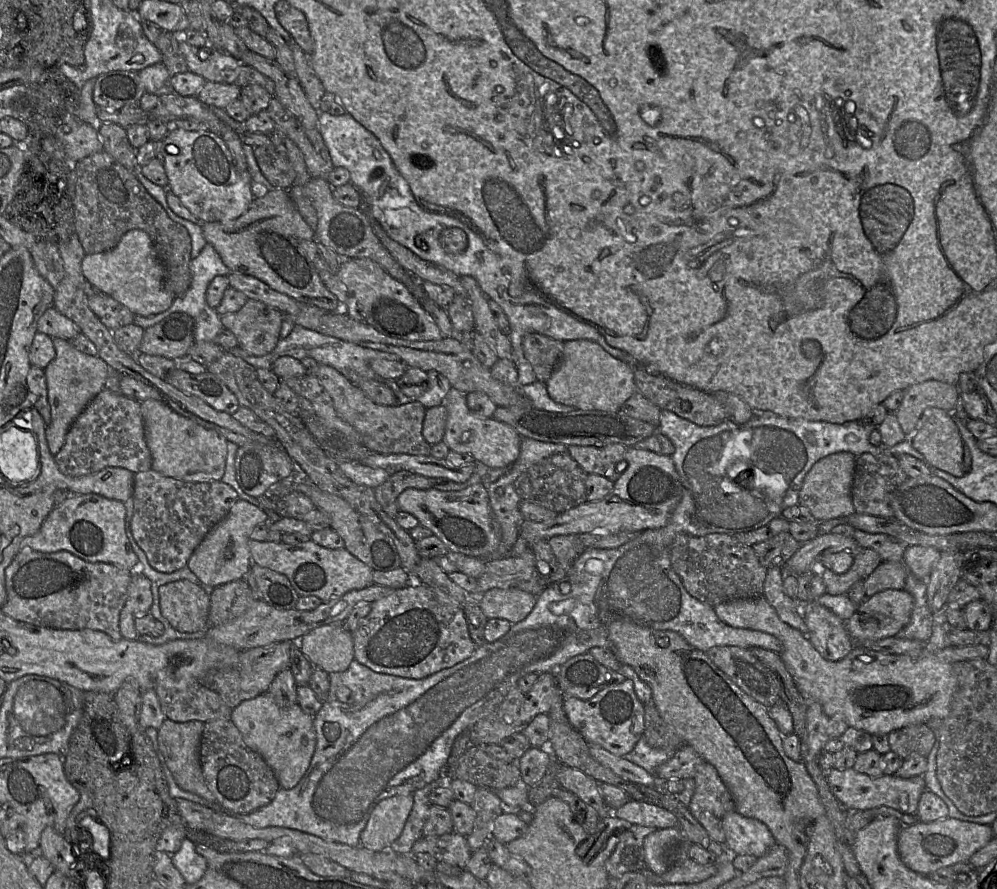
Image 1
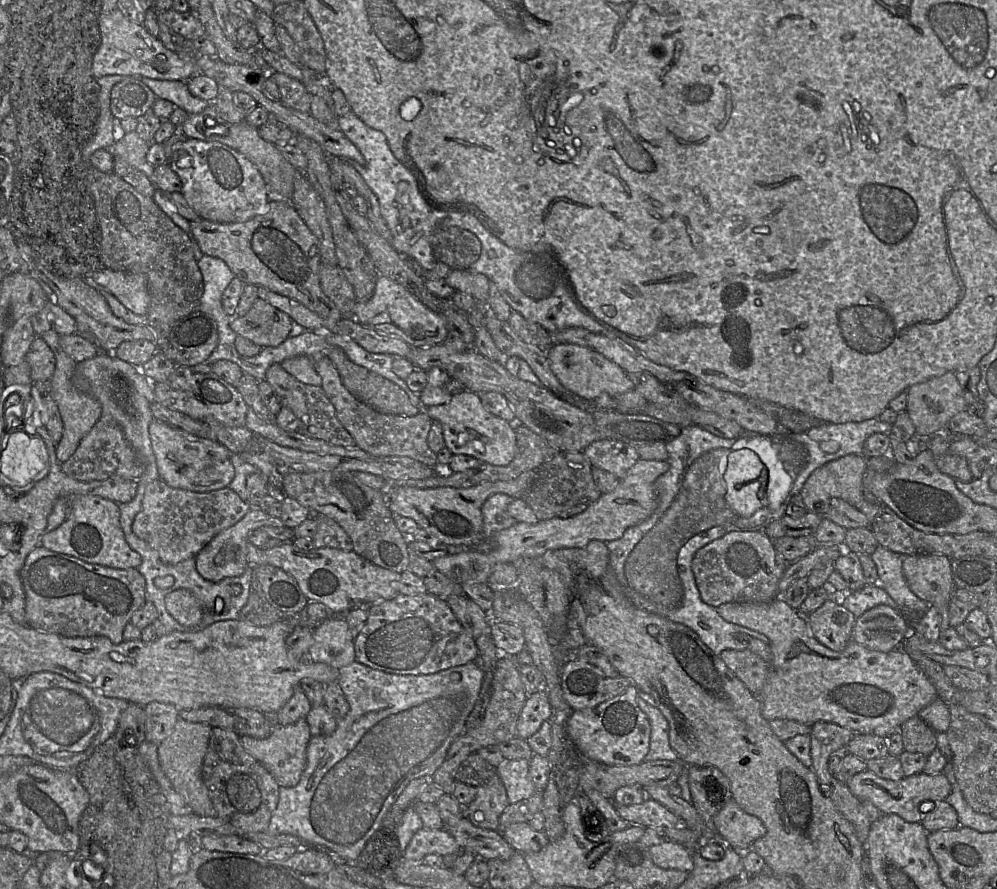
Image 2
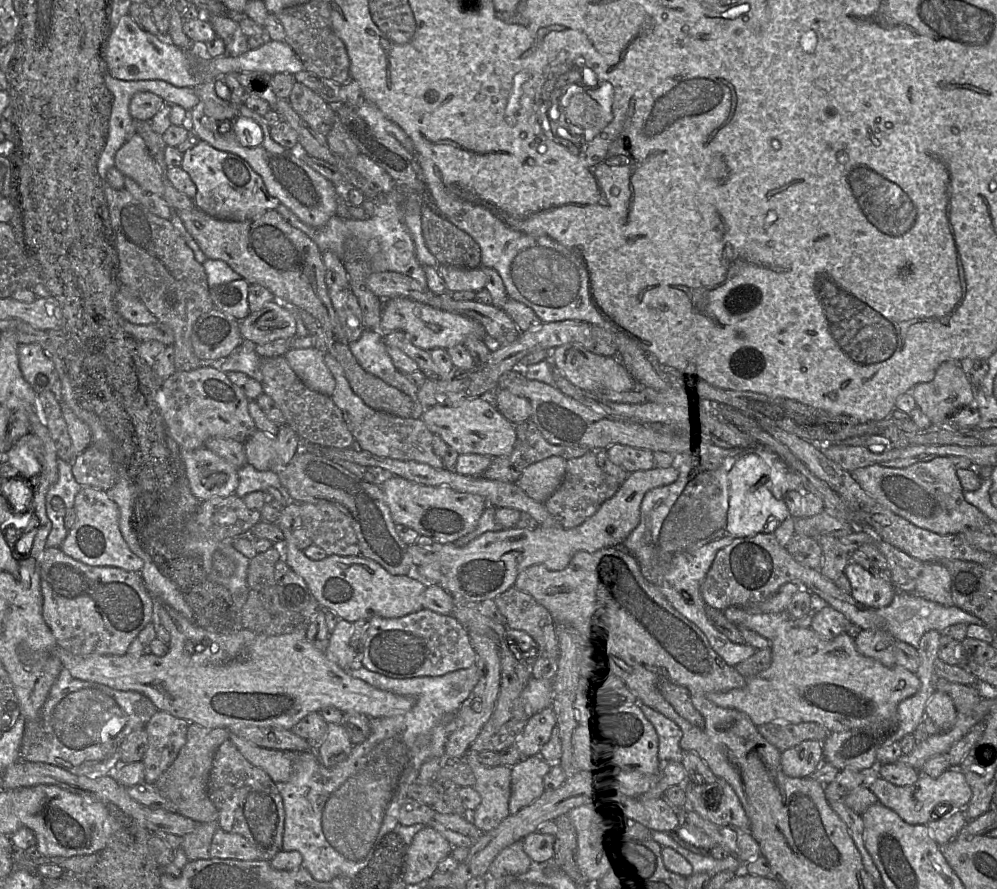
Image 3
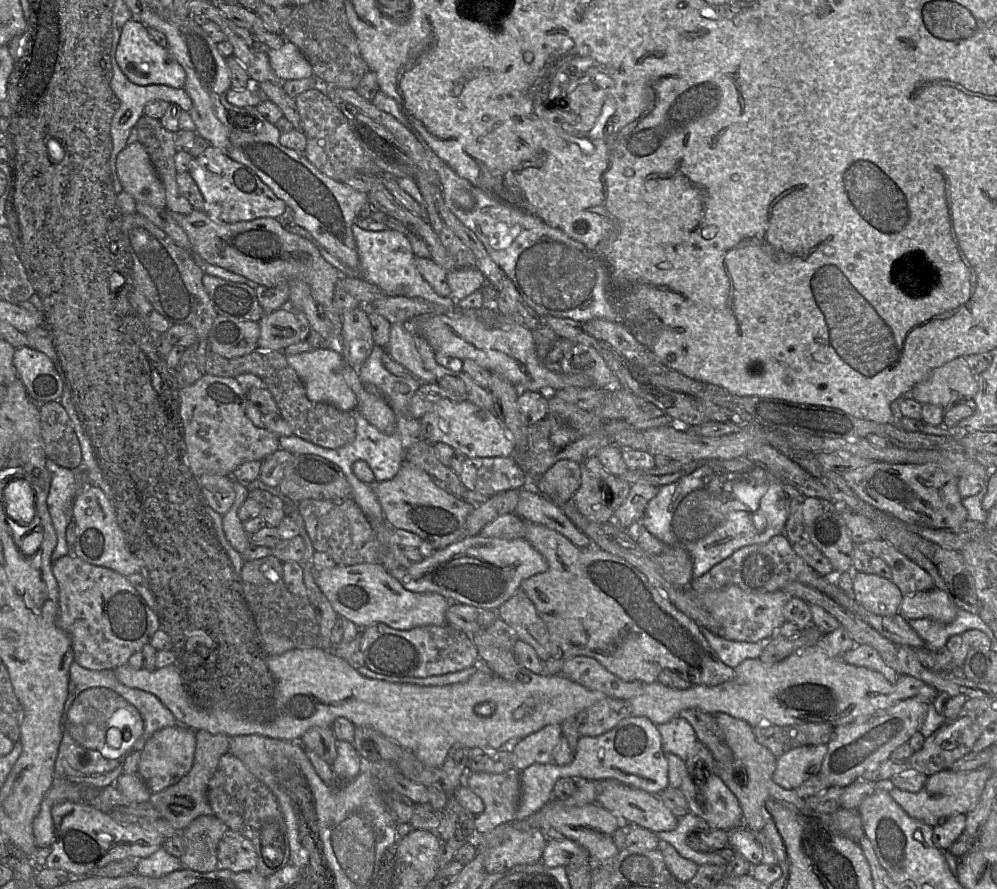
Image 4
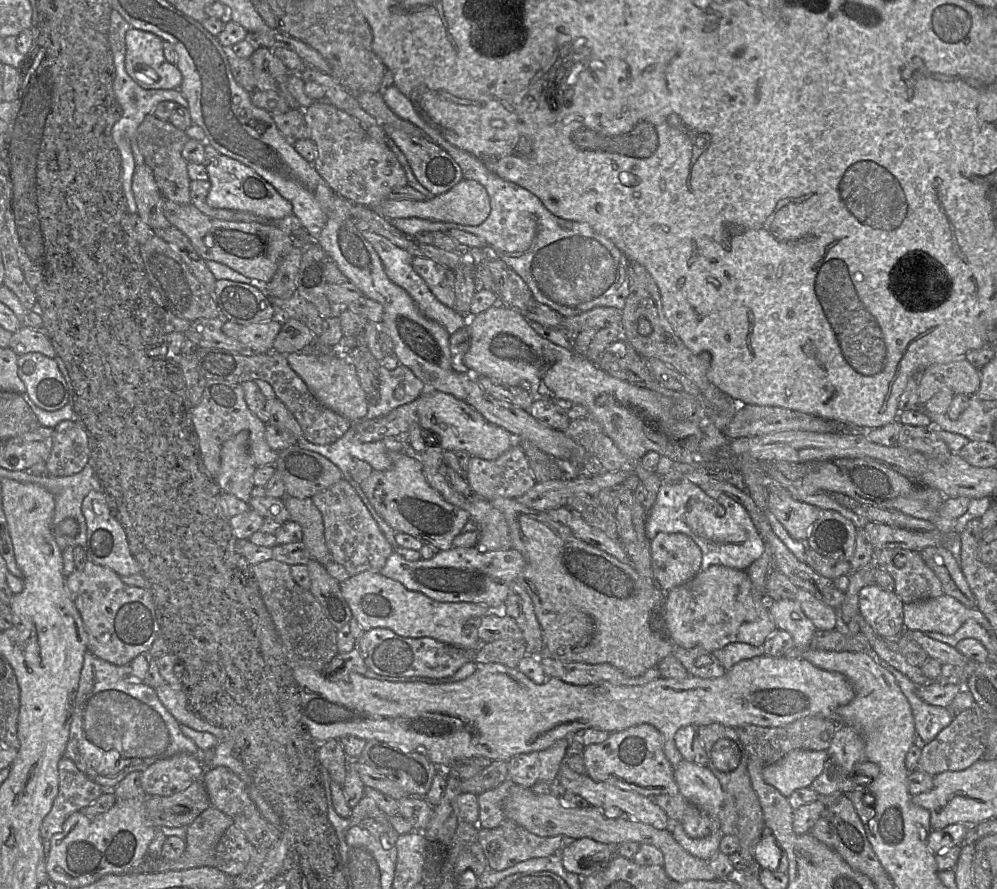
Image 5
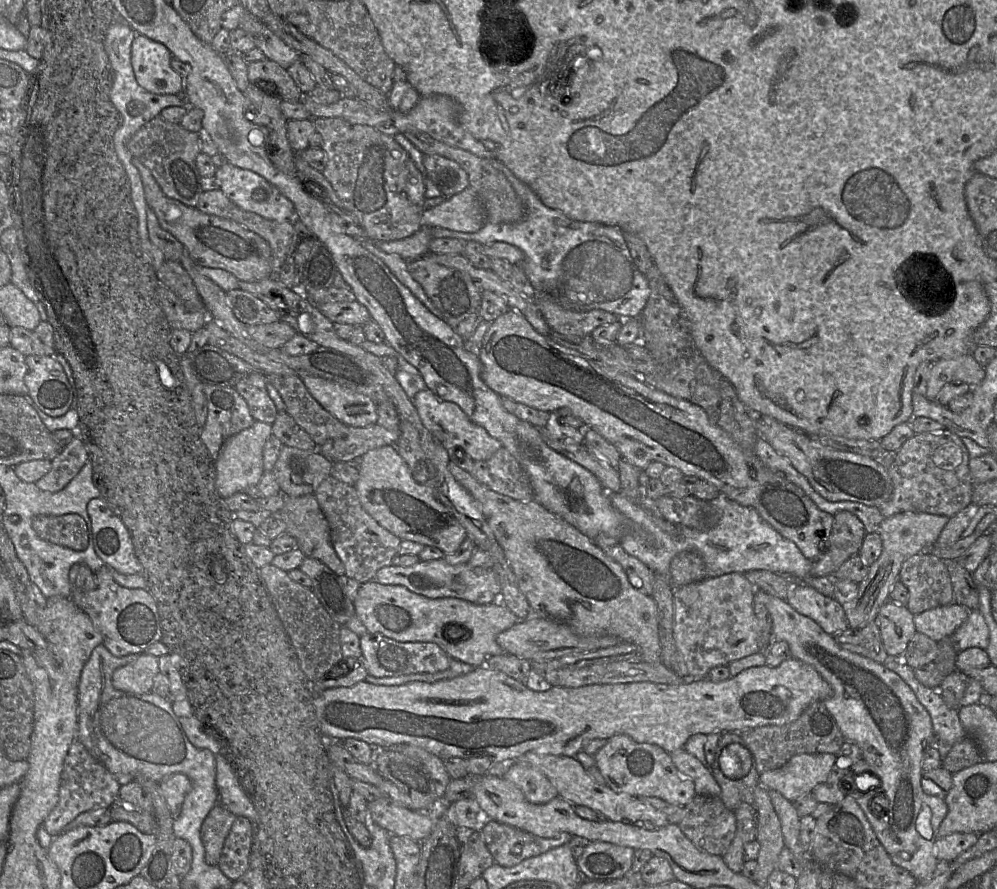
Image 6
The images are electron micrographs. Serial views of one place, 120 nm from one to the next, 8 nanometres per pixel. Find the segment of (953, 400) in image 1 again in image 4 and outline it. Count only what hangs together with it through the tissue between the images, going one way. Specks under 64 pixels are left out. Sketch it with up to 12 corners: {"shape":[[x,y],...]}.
{"shape":[[964,358],[935,368],[909,394],[948,408],[973,400],[978,377]]}

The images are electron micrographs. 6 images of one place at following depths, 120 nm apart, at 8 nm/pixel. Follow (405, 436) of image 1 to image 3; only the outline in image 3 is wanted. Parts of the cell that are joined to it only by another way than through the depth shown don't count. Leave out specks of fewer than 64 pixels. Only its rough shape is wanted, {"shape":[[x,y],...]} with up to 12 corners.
{"shape":[[339,362],[331,395],[358,449],[443,469],[420,418],[370,408]]}

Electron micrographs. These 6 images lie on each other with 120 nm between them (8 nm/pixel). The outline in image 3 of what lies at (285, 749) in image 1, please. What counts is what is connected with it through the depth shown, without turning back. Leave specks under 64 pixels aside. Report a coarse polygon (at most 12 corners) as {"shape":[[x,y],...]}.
{"shape":[[233,733],[229,740],[275,784],[289,780],[293,754],[262,748]]}

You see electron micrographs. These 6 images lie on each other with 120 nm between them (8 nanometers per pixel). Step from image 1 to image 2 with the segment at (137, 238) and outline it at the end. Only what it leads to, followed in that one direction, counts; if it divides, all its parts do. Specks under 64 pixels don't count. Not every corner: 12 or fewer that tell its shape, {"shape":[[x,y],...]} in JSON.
{"shape":[[104,268],[95,283],[133,313],[147,315],[150,295],[143,275]]}

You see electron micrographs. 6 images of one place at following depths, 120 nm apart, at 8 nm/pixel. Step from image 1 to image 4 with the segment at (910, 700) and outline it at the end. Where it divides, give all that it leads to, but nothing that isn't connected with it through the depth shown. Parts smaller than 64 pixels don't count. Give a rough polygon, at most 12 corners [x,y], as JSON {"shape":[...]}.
{"shape":[[840,625],[779,662],[625,701],[655,725],[698,709],[752,727],[867,720],[927,686],[845,662]]}

